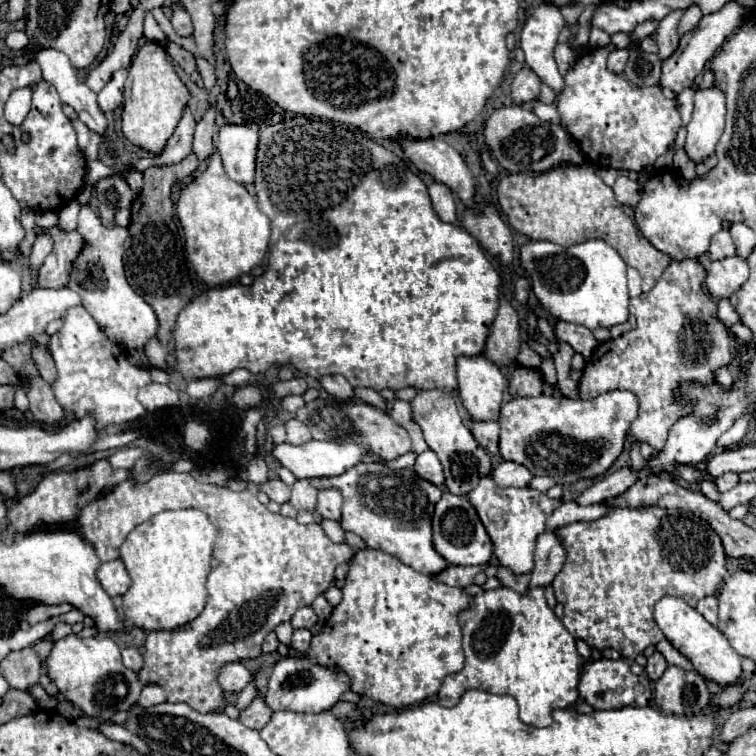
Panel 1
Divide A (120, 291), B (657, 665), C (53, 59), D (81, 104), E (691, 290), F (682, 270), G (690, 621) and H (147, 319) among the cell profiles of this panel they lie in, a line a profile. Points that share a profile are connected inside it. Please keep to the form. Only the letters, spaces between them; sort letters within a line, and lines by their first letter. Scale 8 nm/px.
A H
B
C D
E F
G

